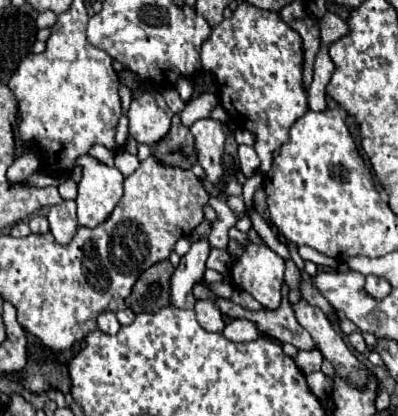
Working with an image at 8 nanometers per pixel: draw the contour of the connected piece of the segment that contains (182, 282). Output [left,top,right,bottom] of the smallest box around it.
[171,239,211,309]

